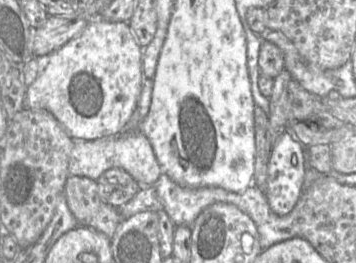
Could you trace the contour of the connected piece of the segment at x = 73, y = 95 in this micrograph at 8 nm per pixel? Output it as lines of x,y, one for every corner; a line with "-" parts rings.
93,19
82,32
50,54
48,64
26,92
26,109
45,109
72,138
95,140
118,134
129,122
142,90
142,51
128,21

